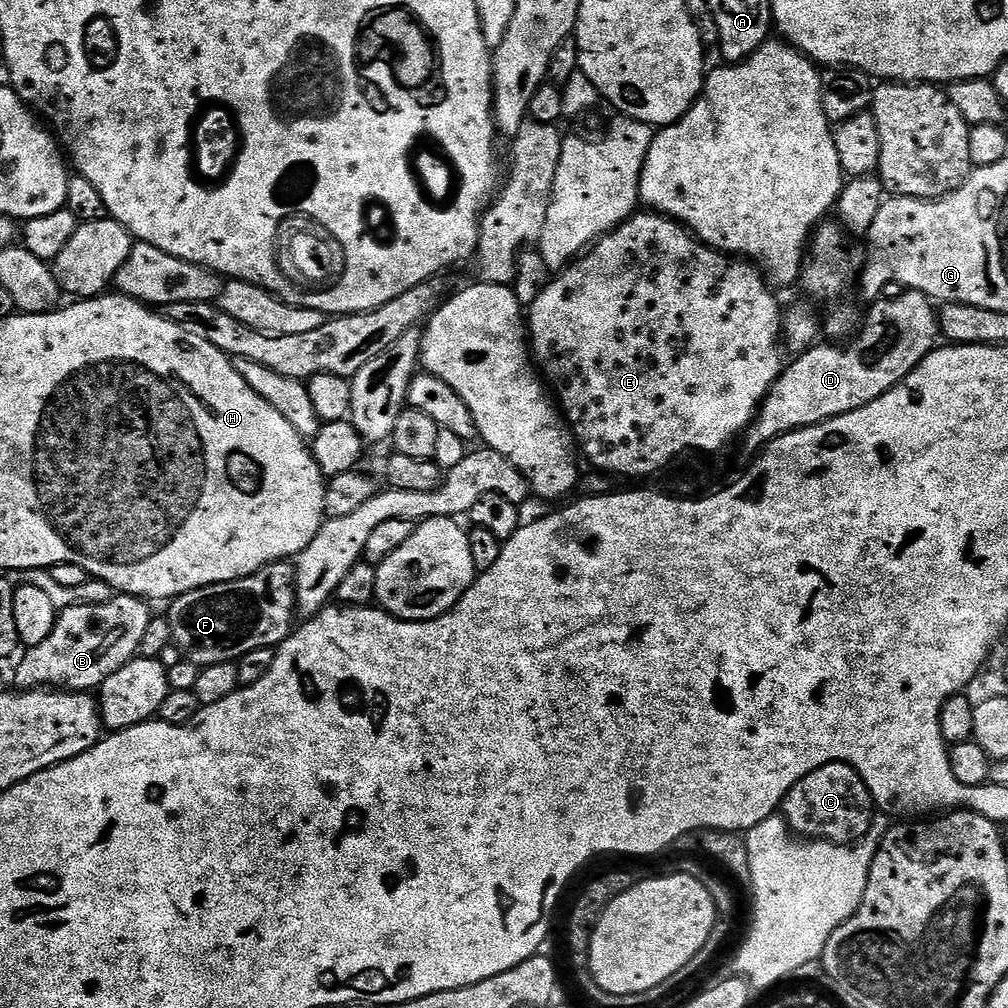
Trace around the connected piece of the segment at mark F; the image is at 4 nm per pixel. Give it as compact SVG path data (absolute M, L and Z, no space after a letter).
M288 560L268 564L262 570L234 582L222 582L214 586L202 587L176 597L166 612L171 627L172 641L184 653L183 657L199 668L218 662L235 662L242 659L250 650L276 648L294 631L292 619L297 619L296 610L296 565Z

